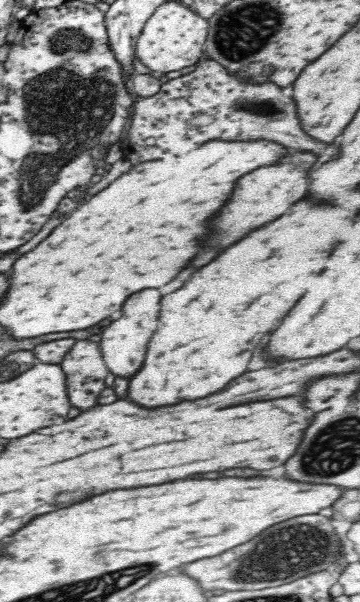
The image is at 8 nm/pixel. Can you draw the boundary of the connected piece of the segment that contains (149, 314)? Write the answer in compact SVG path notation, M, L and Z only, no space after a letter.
M146 289L146 291L140 291L138 295L132 295L124 303L124 315L104 329L100 351L109 373L113 373L115 377L124 377L128 380L140 371L144 363L144 355L146 355L146 345L158 327L160 299L162 295L158 289Z

